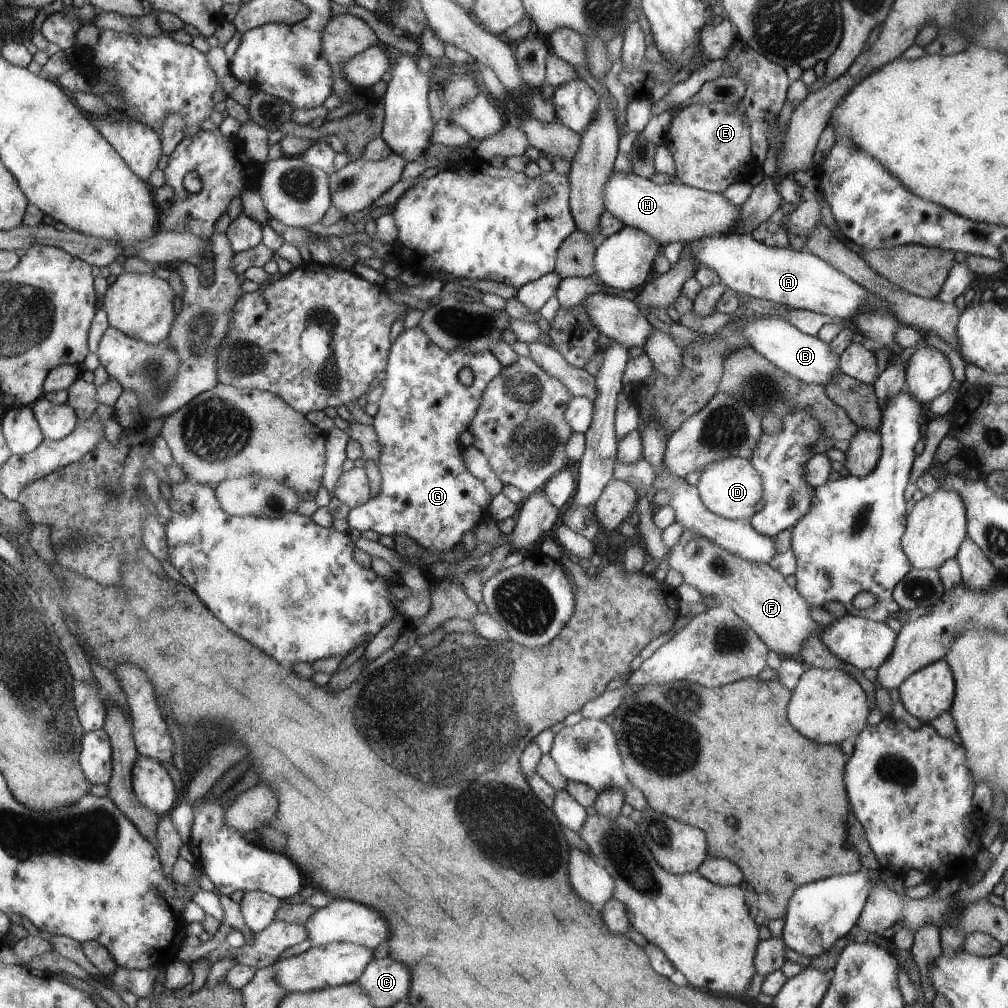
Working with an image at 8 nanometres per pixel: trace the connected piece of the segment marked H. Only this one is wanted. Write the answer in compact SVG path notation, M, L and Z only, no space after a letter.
M613 172L608 179L605 206L607 212L614 214L625 226L644 230L646 234L650 234L652 238L656 238L659 243L664 242L664 244L671 242L692 243L704 237L725 236L728 233L735 234L736 230L743 230L744 224L743 207L732 204L723 193L700 190L680 182L658 185L640 175L620 174L620 172Z

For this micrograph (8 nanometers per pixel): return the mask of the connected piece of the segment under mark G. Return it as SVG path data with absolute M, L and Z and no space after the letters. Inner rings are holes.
M420 326L406 328L391 344L388 366L383 376L382 394L375 397L378 414L375 414L374 430L378 434L380 458L378 468L382 476L380 492L366 504L352 508L345 518L350 529L364 532L374 530L380 537L408 536L417 546L440 552L452 551L462 542L466 532L473 532L480 522L489 516L492 496L484 482L474 478L462 460L460 434L472 424L472 418L479 412L483 394L491 381L502 372L500 362L492 352L472 352L464 348L444 350L431 337L421 331ZM468 367L473 373L470 386L462 384L458 372Z

